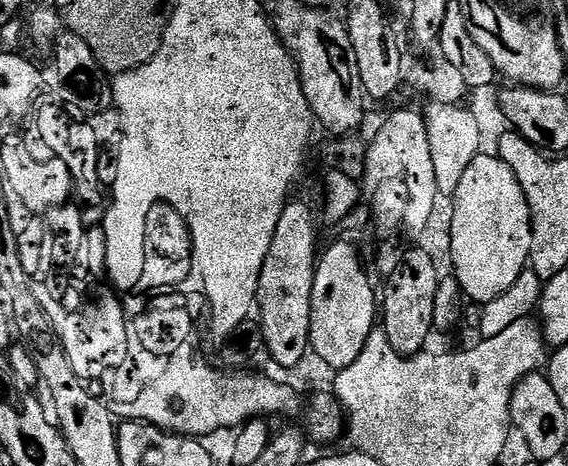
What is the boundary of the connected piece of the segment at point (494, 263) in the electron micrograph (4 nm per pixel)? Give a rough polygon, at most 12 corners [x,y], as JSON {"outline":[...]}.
{"outline":[[480,152],[451,205],[462,296],[504,295],[531,260],[517,175]]}

